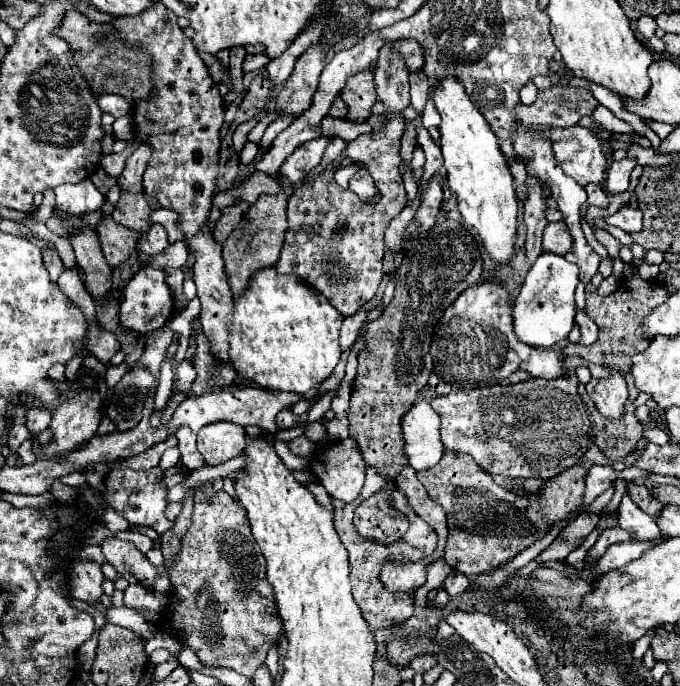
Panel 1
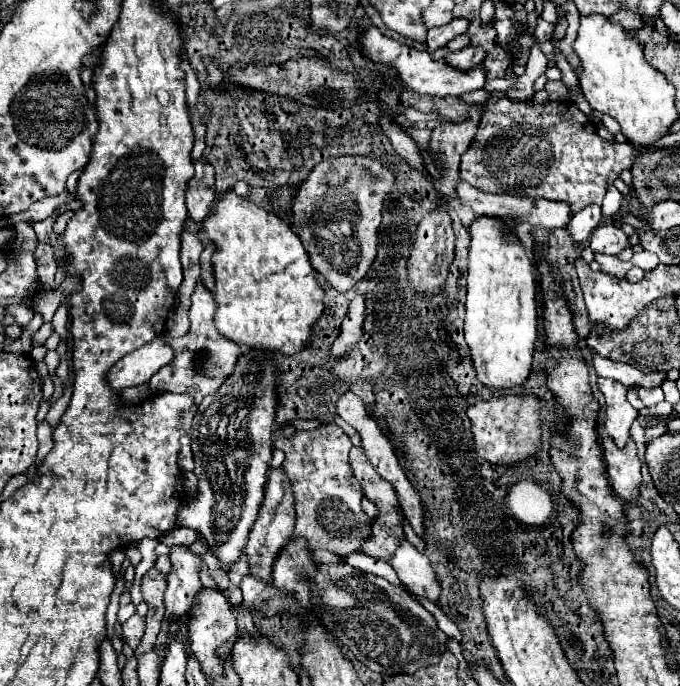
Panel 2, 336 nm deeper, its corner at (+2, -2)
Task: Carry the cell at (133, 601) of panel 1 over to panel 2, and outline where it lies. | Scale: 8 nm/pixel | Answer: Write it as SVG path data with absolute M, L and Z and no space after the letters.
M133 614L125 624L123 624L123 636L125 636L125 642L135 650L141 642L141 636L143 636L143 630L145 630L145 618L139 616L139 614Z

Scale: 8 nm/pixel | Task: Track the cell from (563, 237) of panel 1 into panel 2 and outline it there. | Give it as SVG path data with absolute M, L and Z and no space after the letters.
M603 222L593 232L593 238L589 242L589 248L597 254L619 254L623 248L627 248L627 236L621 232L619 226L613 222Z

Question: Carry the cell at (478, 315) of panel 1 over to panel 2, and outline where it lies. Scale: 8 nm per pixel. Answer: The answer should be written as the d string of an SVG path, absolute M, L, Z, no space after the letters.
M599 378L599 390L605 396L605 432L623 448L629 438L629 426L639 414L627 402L627 388L623 384Z

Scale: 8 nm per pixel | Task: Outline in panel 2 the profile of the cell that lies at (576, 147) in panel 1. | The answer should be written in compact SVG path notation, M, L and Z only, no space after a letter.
M503 98L495 106L487 106L481 116L479 130L471 140L469 150L461 156L459 180L469 182L489 194L521 194L521 196L541 196L547 200L563 200L571 206L571 216L575 210L583 210L593 202L603 202L607 186L619 178L619 174L631 168L637 150L631 144L611 144L597 136L591 120L573 102L513 102Z

